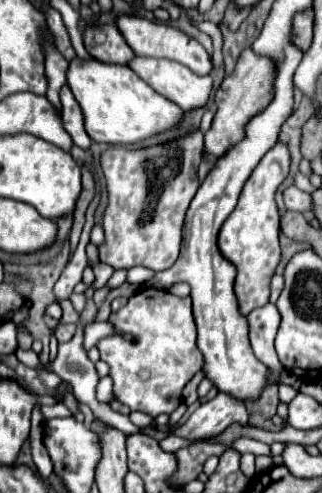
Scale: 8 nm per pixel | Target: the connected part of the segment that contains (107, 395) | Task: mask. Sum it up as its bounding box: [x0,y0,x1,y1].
[97,377,113,403]

